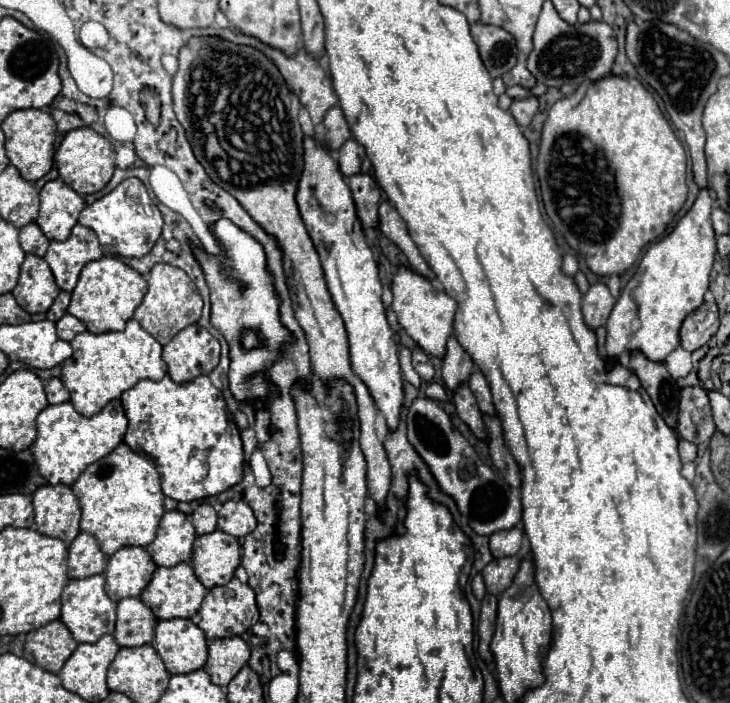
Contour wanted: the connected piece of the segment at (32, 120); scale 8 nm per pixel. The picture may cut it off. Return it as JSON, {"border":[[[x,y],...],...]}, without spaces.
{"border":[[[34,108],[16,110],[2,122],[2,130],[6,134],[6,156],[18,168],[24,180],[36,182],[50,172],[54,164],[54,140],[56,140],[56,122],[50,112]]]}

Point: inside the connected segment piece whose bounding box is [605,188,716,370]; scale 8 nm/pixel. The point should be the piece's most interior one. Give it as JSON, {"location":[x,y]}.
{"location":[671,281]}

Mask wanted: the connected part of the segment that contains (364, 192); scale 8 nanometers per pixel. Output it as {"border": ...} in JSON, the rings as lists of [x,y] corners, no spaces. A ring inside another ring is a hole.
{"border":[[[356,174],[348,178],[348,186],[352,190],[358,216],[364,228],[378,224],[378,204],[380,204],[380,188],[370,174]]]}

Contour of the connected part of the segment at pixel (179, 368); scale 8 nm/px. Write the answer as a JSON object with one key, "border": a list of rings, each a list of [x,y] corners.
{"border":[[[192,324],[164,346],[162,356],[168,364],[168,376],[174,382],[188,382],[218,366],[220,342],[206,328]]]}

